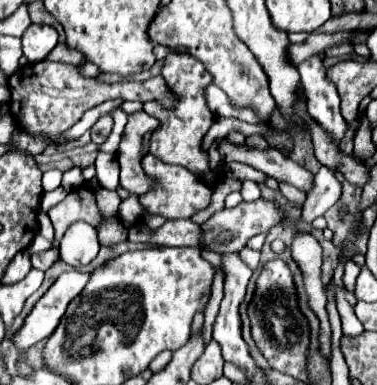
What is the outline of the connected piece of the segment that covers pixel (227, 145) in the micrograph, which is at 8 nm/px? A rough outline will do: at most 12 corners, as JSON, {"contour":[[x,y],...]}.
{"contour":[[216,138],[224,162],[238,160],[302,192],[314,174],[274,148]]}

